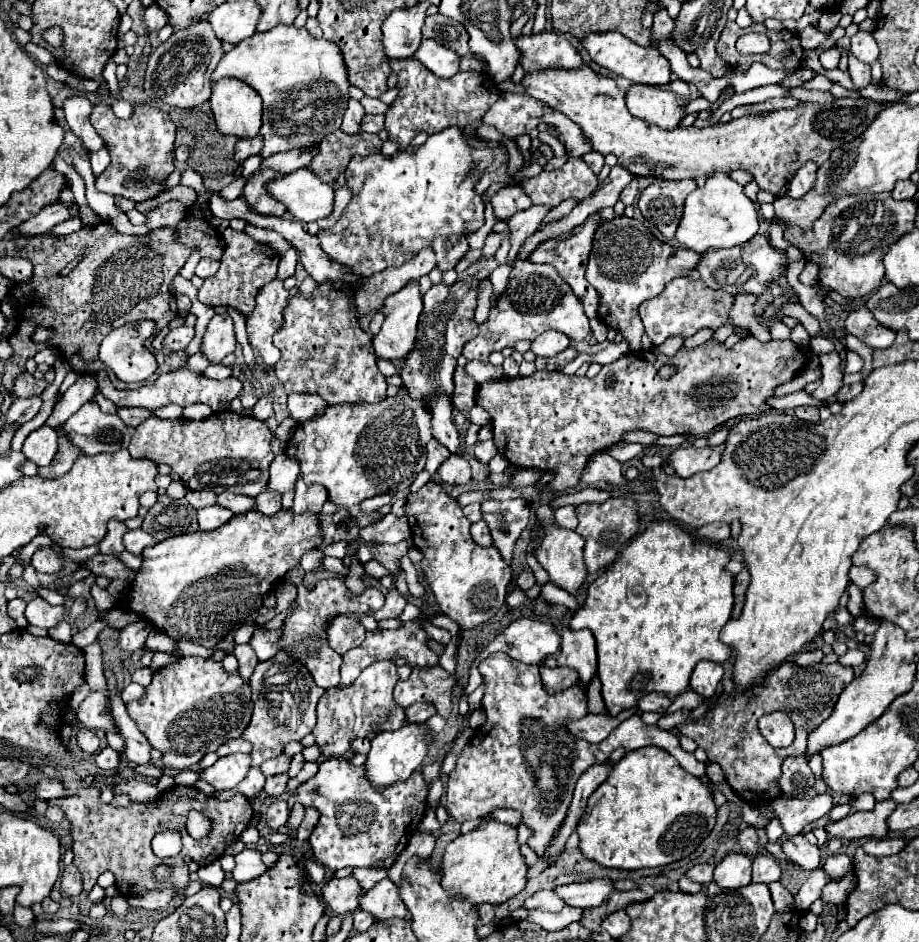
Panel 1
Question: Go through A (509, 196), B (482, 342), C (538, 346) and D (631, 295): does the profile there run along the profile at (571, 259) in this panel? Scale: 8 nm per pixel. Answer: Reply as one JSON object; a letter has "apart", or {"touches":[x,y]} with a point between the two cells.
{"A":"apart","B":{"touches":[565,282]},"C":"apart","D":{"touches":[586,268]}}

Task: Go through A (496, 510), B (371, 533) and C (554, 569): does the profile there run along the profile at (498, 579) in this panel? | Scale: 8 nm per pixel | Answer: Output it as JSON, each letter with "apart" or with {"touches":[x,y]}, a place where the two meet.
{"A":{"touches":[501,555]},"B":{"touches":[408,524]},"C":"apart"}

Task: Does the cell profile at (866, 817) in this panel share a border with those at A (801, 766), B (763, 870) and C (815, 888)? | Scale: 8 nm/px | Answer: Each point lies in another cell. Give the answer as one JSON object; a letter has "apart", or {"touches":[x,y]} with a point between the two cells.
{"A":"apart","B":"apart","C":"apart"}

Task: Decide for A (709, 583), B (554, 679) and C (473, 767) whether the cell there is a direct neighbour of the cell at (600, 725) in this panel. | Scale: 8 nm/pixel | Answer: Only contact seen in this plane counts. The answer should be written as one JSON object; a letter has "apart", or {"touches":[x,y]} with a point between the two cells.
{"A":{"touches":[621,711]},"B":"apart","C":{"touches":[588,740]}}

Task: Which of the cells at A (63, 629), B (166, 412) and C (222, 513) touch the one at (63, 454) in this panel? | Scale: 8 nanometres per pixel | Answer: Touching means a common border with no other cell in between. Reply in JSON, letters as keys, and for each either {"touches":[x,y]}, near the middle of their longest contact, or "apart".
{"A":"apart","B":"apart","C":"apart"}

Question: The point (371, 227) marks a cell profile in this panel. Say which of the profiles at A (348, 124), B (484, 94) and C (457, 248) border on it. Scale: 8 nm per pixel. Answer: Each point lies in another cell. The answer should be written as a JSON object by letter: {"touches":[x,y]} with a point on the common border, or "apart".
{"A":"apart","B":{"touches":[446,128]},"C":{"touches":[445,236]}}

